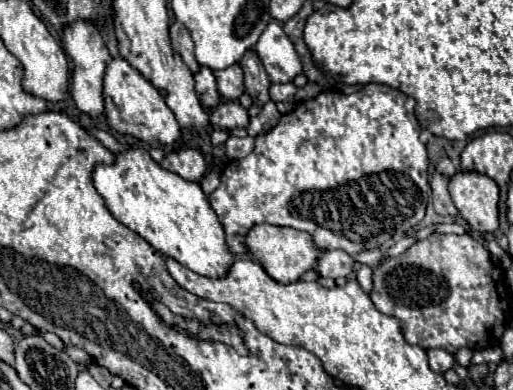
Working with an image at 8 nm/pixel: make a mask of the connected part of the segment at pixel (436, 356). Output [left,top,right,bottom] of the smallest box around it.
[427,348,455,374]

